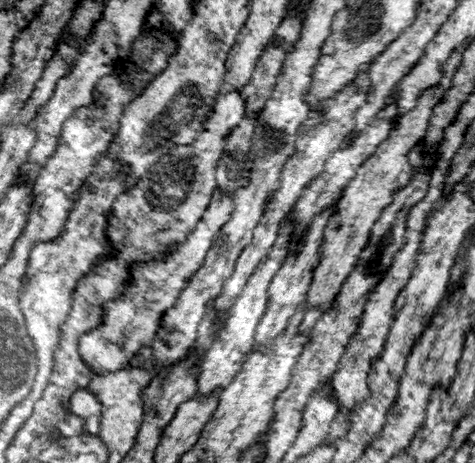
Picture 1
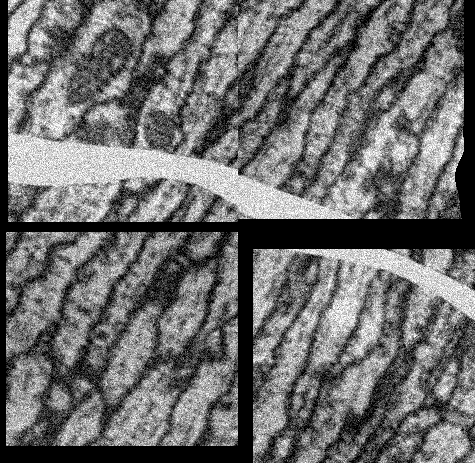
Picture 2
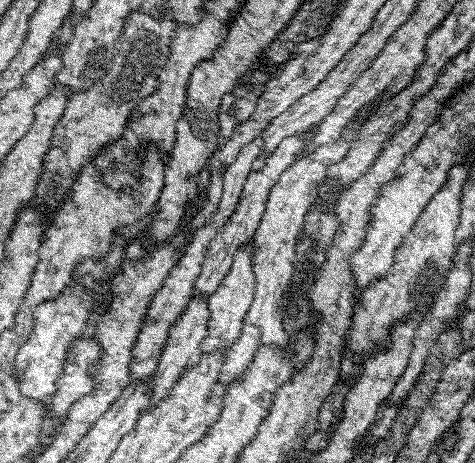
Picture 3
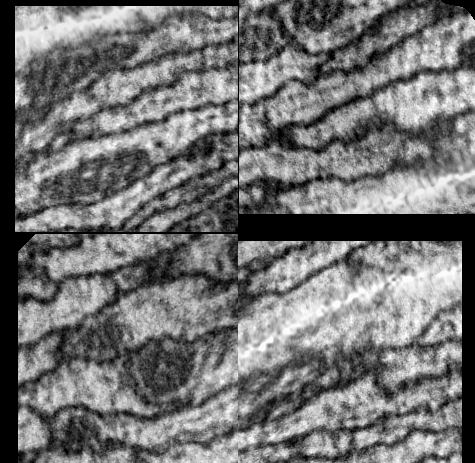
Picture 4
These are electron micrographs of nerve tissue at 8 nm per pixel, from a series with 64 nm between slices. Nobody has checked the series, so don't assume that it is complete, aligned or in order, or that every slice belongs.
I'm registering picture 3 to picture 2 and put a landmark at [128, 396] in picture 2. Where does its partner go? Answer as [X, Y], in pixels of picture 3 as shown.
[187, 369]

